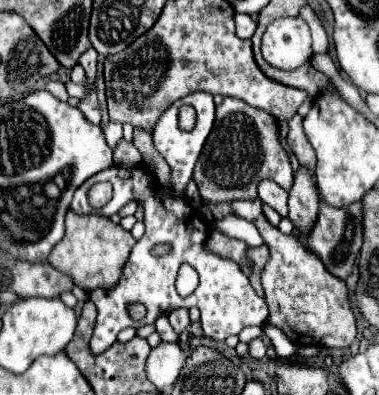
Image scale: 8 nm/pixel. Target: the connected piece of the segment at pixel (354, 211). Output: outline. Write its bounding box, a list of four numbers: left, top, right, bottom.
[300,202,362,280]

